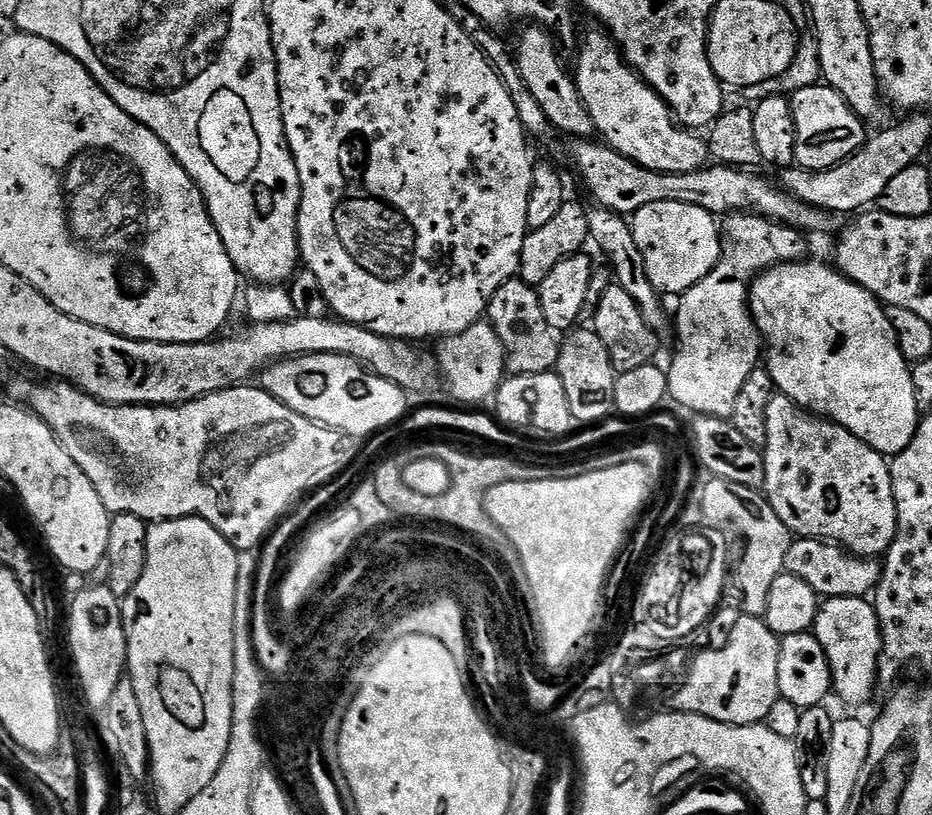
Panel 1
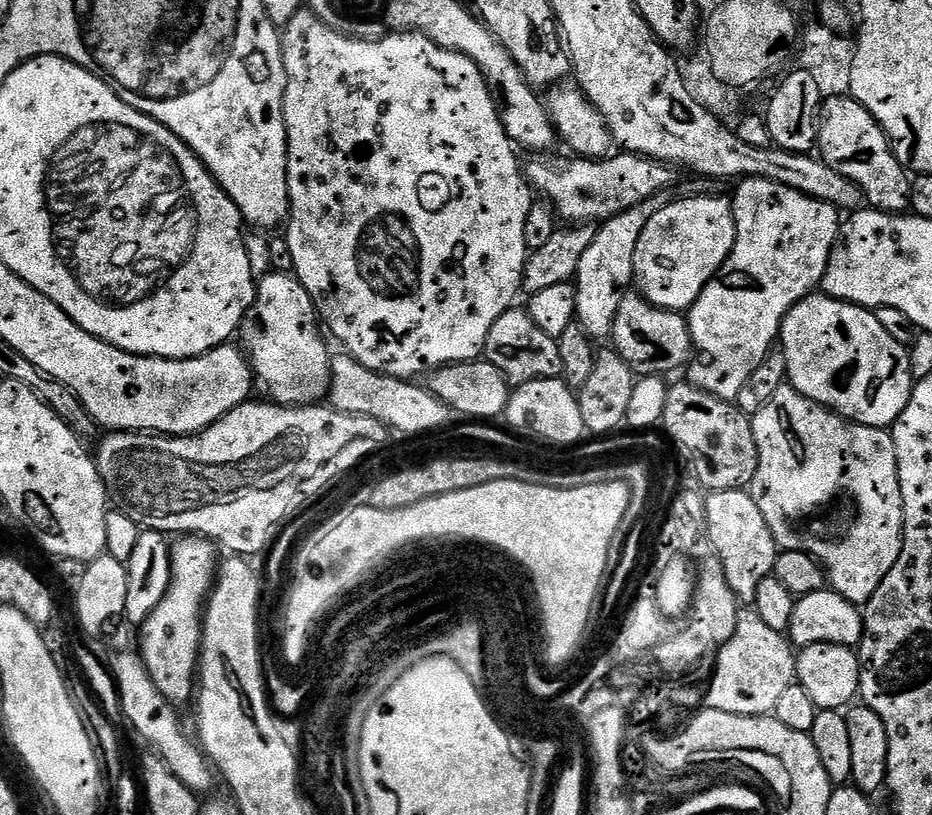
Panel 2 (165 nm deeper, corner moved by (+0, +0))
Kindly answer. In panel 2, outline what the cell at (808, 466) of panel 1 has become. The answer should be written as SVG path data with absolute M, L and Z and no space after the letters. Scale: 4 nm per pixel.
M781 386L774 390L774 398L758 410L756 416L751 417L752 429L754 430L754 442L758 450L756 459L756 473L750 481L750 495L762 512L762 518L766 520L766 526L770 528L770 534L776 539L777 545L786 552L805 552L807 556L813 556L820 565L831 591L837 592L842 598L846 598L851 604L863 606L882 586L882 578L890 574L890 566L898 562L898 554L902 550L904 541L904 507L902 506L902 490L898 482L898 466L896 465L896 451L892 441L891 431L882 428L871 428L855 424L853 420L845 420L837 416L829 408L823 408L818 402L798 394L790 386Z

